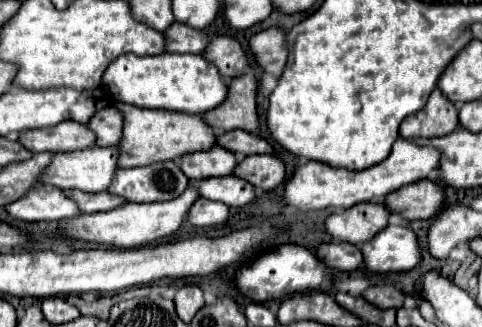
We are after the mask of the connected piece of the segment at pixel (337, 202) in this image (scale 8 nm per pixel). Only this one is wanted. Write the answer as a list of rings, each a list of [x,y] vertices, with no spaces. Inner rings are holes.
[[[398,138],[392,146],[392,152],[386,160],[382,160],[376,166],[370,166],[366,170],[348,170],[348,168],[334,168],[324,162],[310,160],[294,172],[294,176],[288,180],[284,190],[286,204],[292,204],[300,210],[322,210],[322,208],[338,208],[346,210],[360,202],[378,202],[384,200],[386,194],[428,178],[428,174],[440,166],[442,154],[436,152],[432,146],[418,146],[412,140]]]

